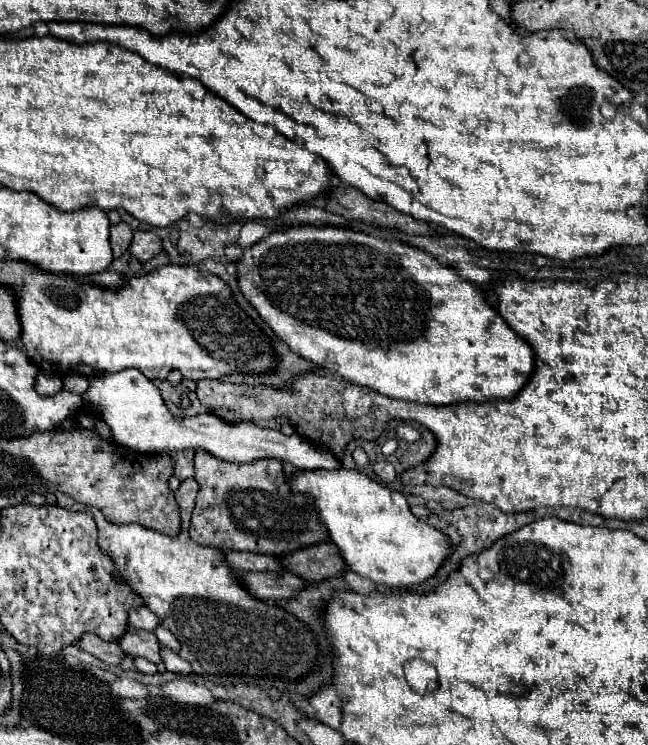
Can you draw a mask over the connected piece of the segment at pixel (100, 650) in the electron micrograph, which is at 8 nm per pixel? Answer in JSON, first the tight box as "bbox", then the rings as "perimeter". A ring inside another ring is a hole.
{"bbox":[78,634,126,666],"perimeter":[[[84,634],[78,648],[96,656],[96,658],[100,658],[102,662],[106,662],[110,666],[118,666],[126,656],[126,652],[120,648],[118,642],[104,642],[104,640],[96,638],[94,634]]]}

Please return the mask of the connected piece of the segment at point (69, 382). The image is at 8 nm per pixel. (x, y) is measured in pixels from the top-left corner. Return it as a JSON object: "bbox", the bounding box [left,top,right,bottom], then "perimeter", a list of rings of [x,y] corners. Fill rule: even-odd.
{"bbox":[62,376,88,394],"perimeter":[[[68,376],[62,380],[64,388],[68,392],[76,392],[76,394],[84,394],[84,390],[88,390],[88,380],[84,376]]]}

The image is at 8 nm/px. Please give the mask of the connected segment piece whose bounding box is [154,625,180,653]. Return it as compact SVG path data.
M158 625L156 627L156 630L154 630L154 634L156 634L156 637L158 638L159 642L170 648L176 653L179 653L180 651L180 642L176 639L176 637L167 629L165 629L163 626Z

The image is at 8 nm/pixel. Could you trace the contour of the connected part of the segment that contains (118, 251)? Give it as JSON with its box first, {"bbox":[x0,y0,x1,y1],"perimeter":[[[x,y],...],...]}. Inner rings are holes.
{"bbox":[110,222,134,258],"perimeter":[[[120,222],[116,226],[112,226],[112,236],[110,236],[110,244],[112,244],[112,252],[114,252],[114,258],[120,258],[128,248],[130,248],[130,242],[132,242],[132,234],[134,230],[126,224],[126,222]]]}

